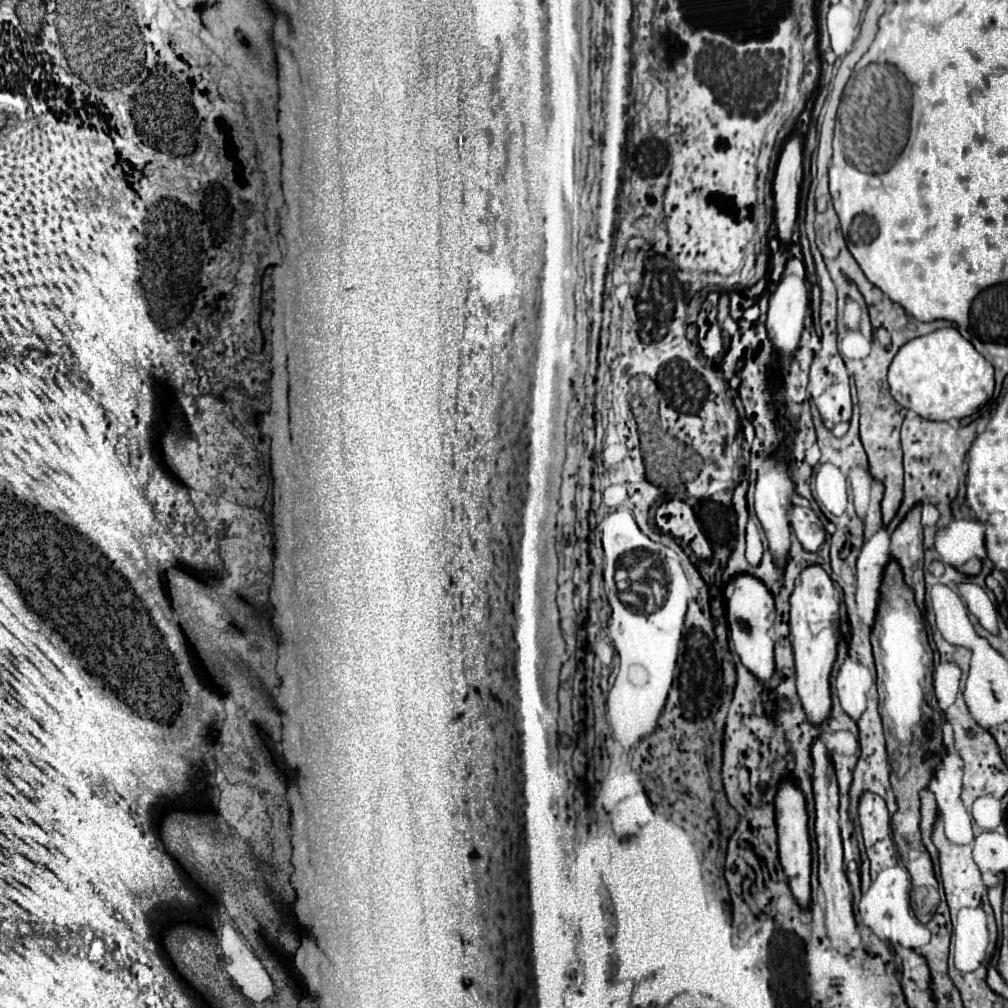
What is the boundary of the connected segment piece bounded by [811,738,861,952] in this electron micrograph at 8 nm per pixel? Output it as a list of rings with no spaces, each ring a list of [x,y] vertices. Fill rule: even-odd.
[[[819,738],[813,748],[813,790],[815,790],[815,806],[817,806],[817,820],[815,820],[815,834],[817,834],[817,846],[819,846],[819,884],[827,898],[825,908],[825,924],[827,924],[827,936],[831,942],[831,948],[837,952],[849,952],[859,948],[861,936],[857,932],[855,916],[853,916],[853,900],[851,900],[851,886],[847,882],[845,870],[843,870],[843,846],[839,836],[839,792],[837,792],[837,778],[835,770],[829,758],[829,752]]]

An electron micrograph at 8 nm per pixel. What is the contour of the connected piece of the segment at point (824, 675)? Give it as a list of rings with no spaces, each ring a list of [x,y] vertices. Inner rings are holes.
[[[809,566],[801,572],[801,582],[791,594],[791,620],[789,620],[789,638],[795,654],[797,670],[797,692],[803,704],[803,710],[811,724],[821,724],[831,718],[831,688],[829,678],[833,664],[837,660],[837,642],[839,642],[839,602],[835,600],[835,586],[827,572],[821,566]]]

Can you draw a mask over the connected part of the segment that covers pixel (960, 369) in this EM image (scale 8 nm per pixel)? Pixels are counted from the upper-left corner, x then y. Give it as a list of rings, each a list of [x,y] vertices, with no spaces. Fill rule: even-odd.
[[[941,328],[909,340],[889,366],[891,396],[927,420],[951,420],[975,414],[993,396],[993,366],[965,340],[957,328]]]

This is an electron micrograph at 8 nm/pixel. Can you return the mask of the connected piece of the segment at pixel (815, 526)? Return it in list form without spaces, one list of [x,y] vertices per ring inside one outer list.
[[[793,506],[791,508],[791,526],[801,542],[803,550],[817,552],[819,546],[825,542],[825,528],[815,512],[807,506]]]

